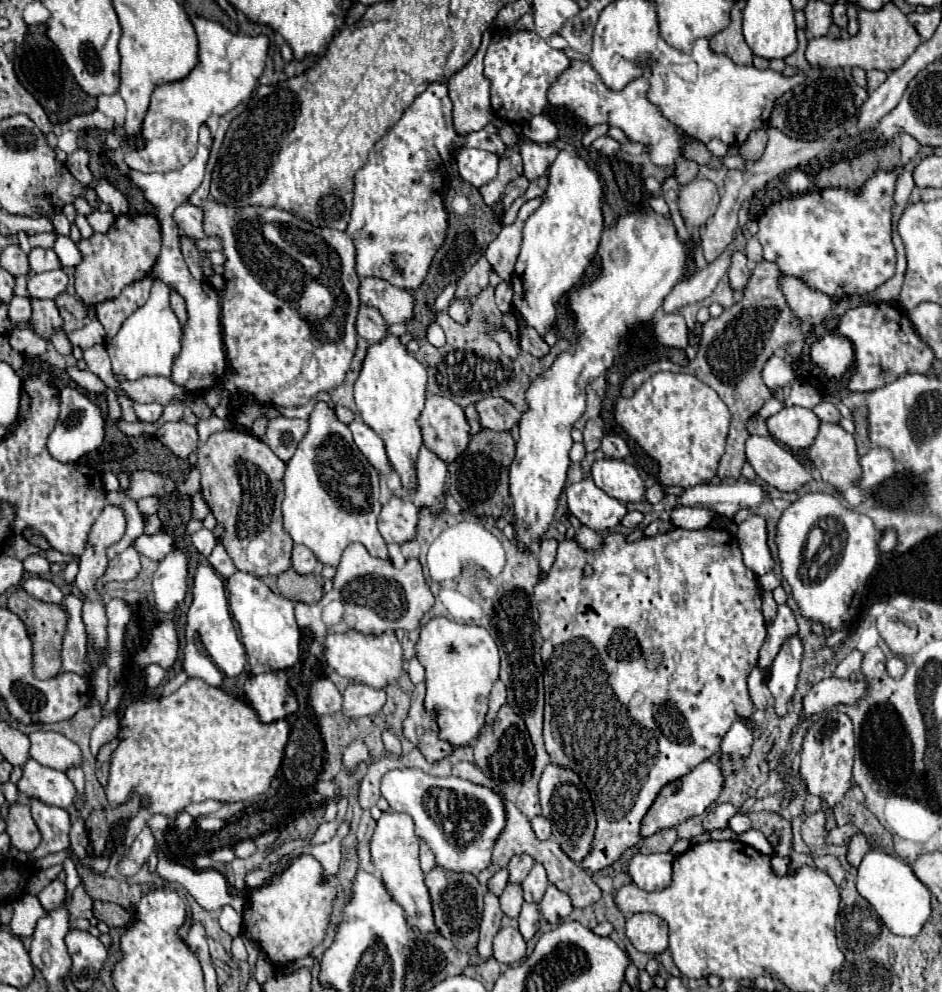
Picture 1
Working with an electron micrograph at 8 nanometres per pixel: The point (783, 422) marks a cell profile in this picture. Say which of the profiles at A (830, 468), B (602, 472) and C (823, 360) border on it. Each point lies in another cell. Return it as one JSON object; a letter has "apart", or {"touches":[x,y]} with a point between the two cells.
{"A":{"touches":[815,437]},"B":"apart","C":"apart"}

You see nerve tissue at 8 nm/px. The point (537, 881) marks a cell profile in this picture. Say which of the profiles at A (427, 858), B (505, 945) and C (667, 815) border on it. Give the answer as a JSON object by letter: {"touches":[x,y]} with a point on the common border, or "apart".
{"A":"apart","B":"apart","C":"apart"}

